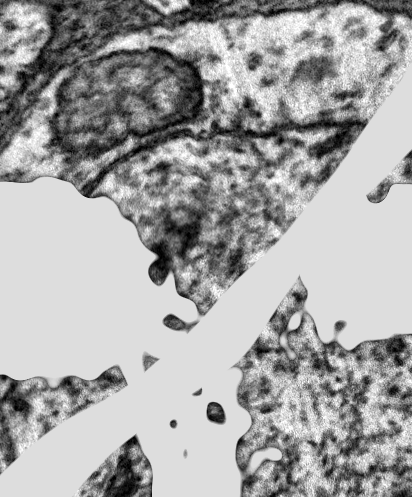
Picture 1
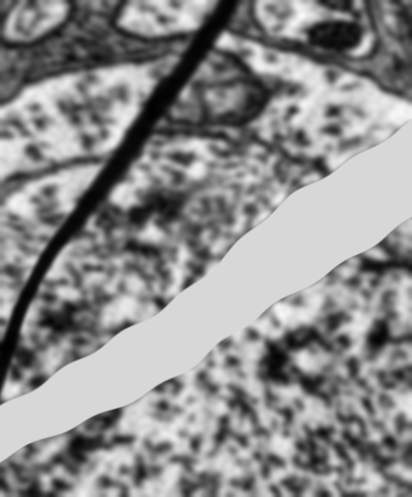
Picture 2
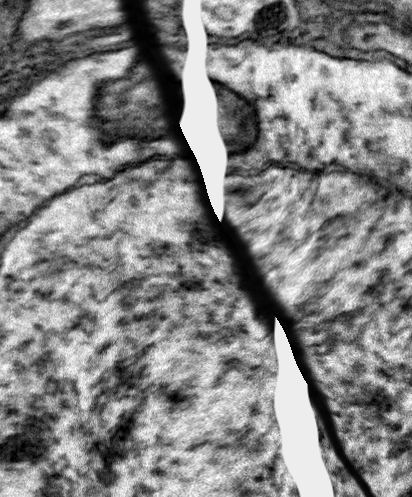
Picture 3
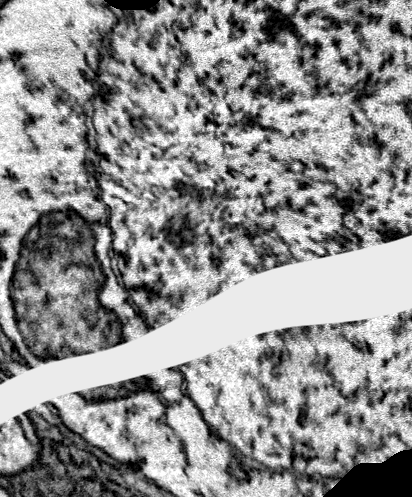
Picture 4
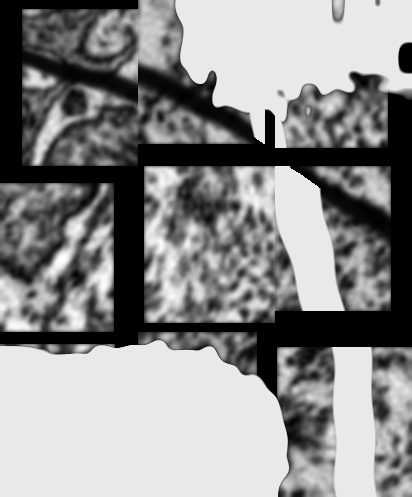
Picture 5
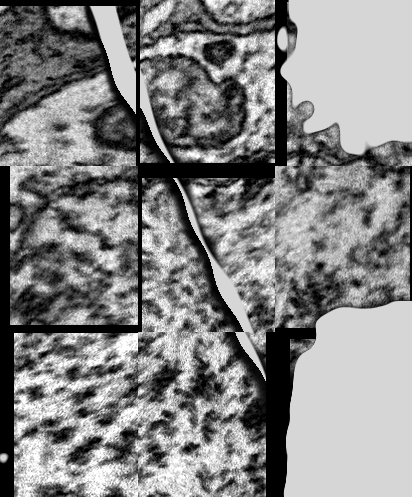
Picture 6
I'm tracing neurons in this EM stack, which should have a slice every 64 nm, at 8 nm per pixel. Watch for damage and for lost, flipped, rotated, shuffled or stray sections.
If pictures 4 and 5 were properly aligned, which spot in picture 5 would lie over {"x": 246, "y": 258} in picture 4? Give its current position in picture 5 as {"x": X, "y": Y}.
{"x": 191, "y": 306}

